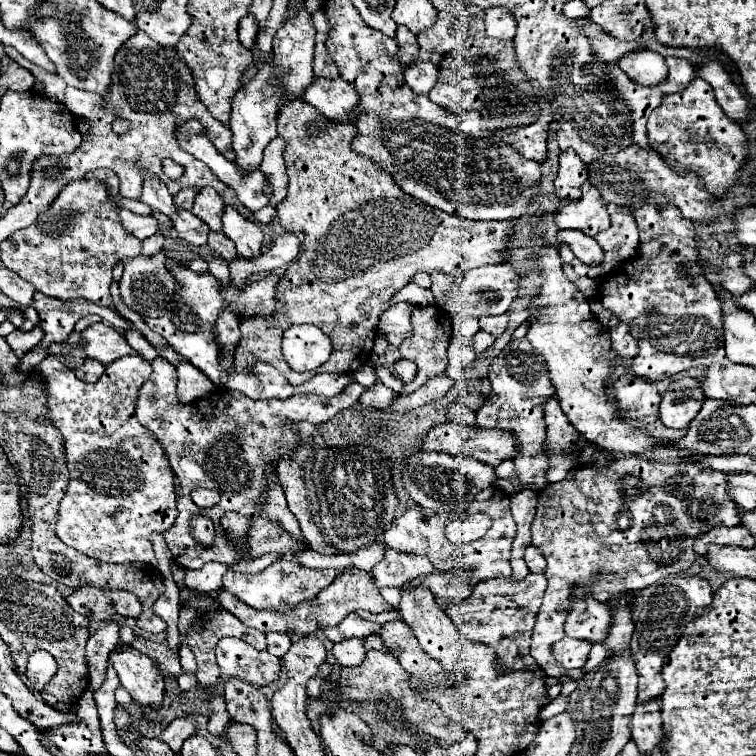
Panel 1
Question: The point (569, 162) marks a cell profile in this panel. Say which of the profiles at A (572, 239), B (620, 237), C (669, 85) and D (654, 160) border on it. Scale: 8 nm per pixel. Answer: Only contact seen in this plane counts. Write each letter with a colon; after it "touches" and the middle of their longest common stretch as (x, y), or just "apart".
A: apart
B: apart
C: apart
D: touches (586, 173)

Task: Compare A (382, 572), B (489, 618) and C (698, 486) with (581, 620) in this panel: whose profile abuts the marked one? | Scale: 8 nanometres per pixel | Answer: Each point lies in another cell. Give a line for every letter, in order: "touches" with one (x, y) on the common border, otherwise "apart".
A: apart
B: apart
C: touches (567, 614)

